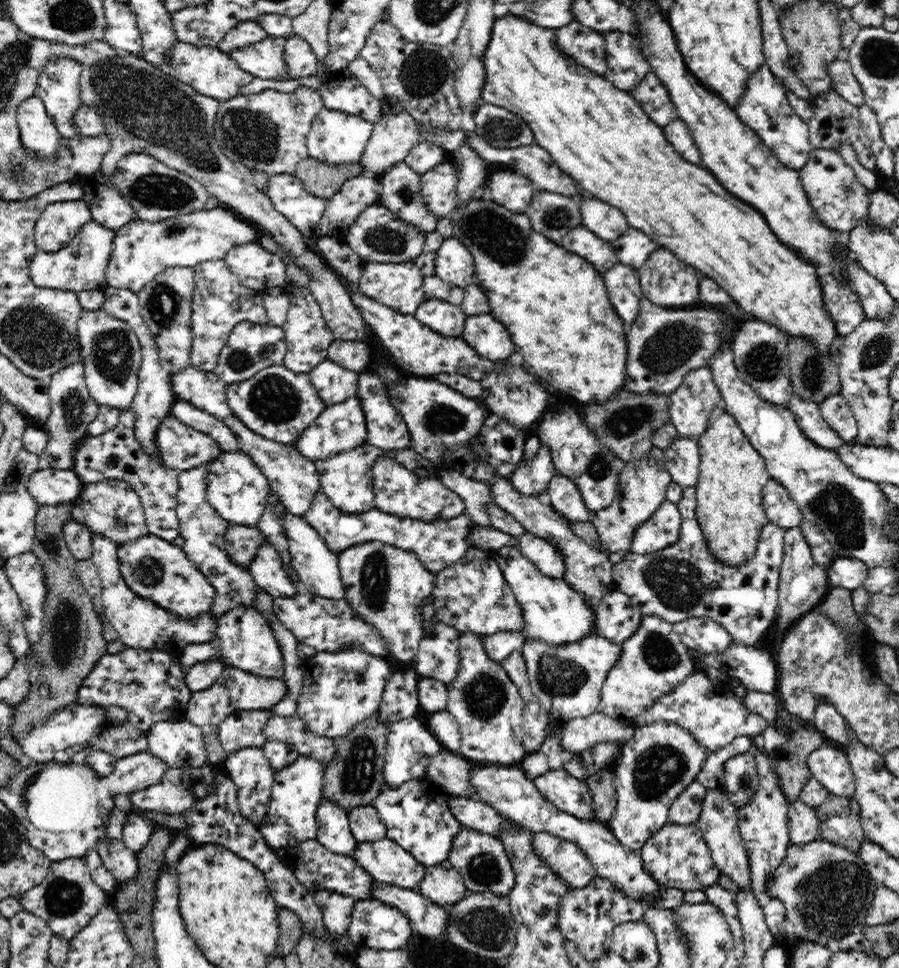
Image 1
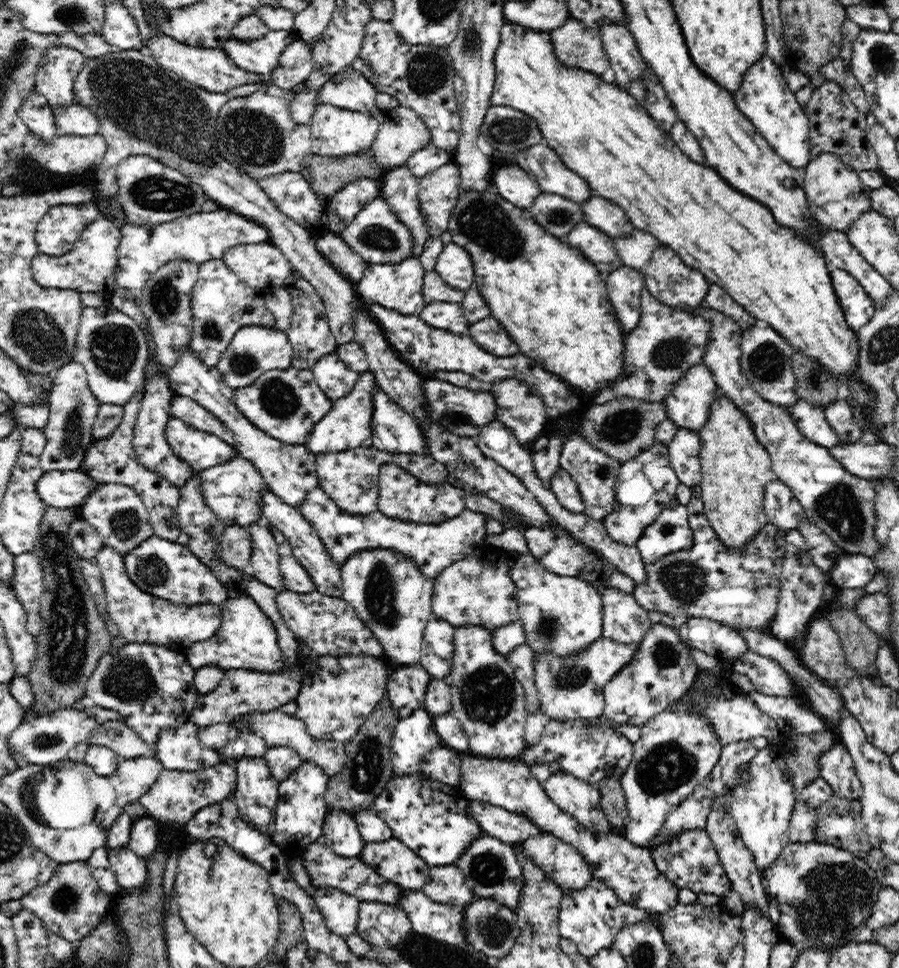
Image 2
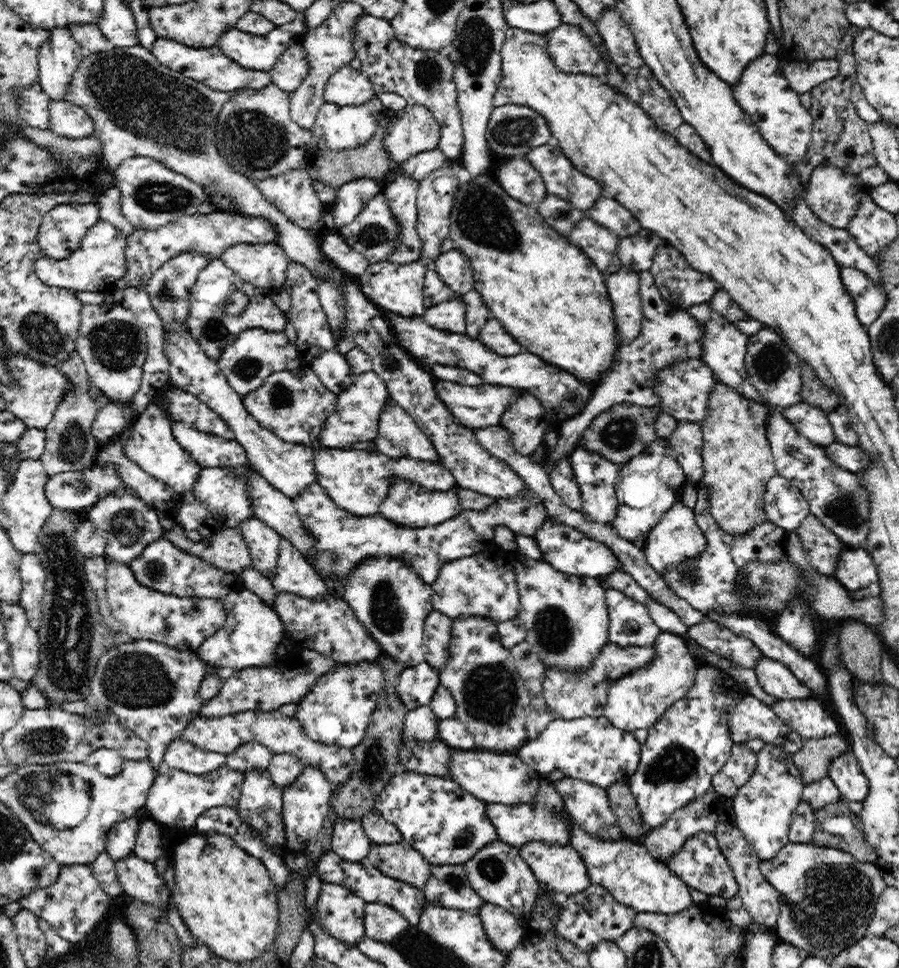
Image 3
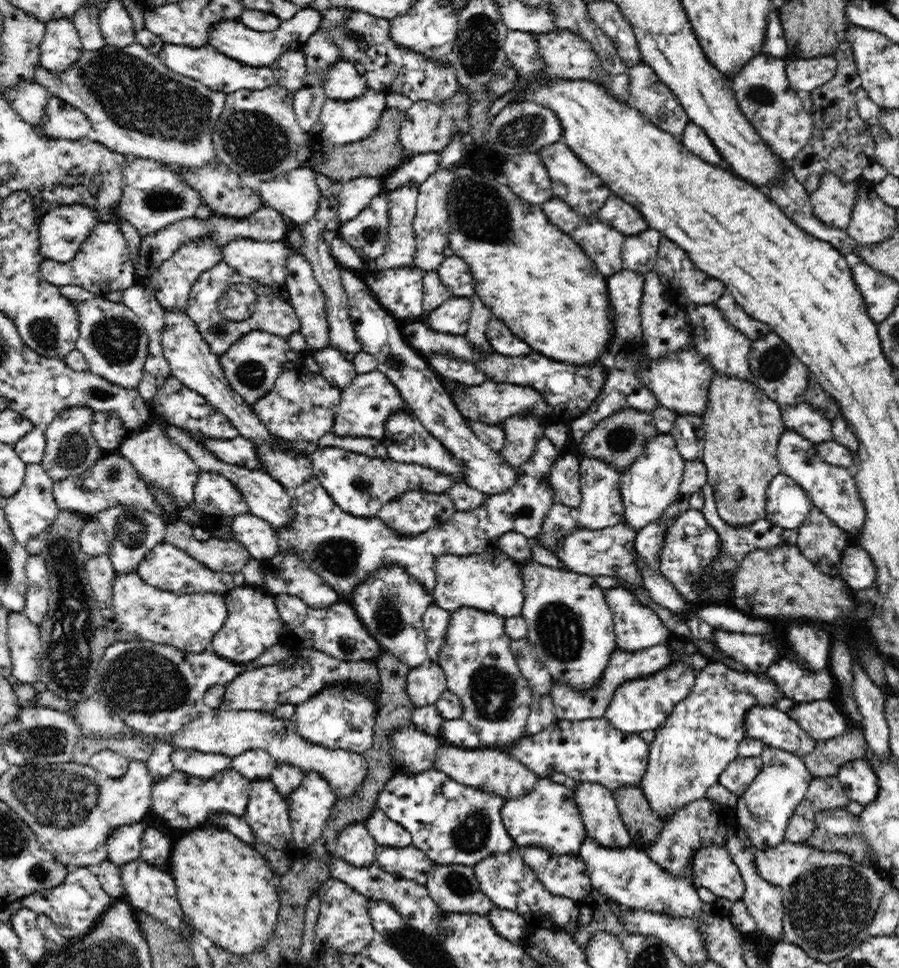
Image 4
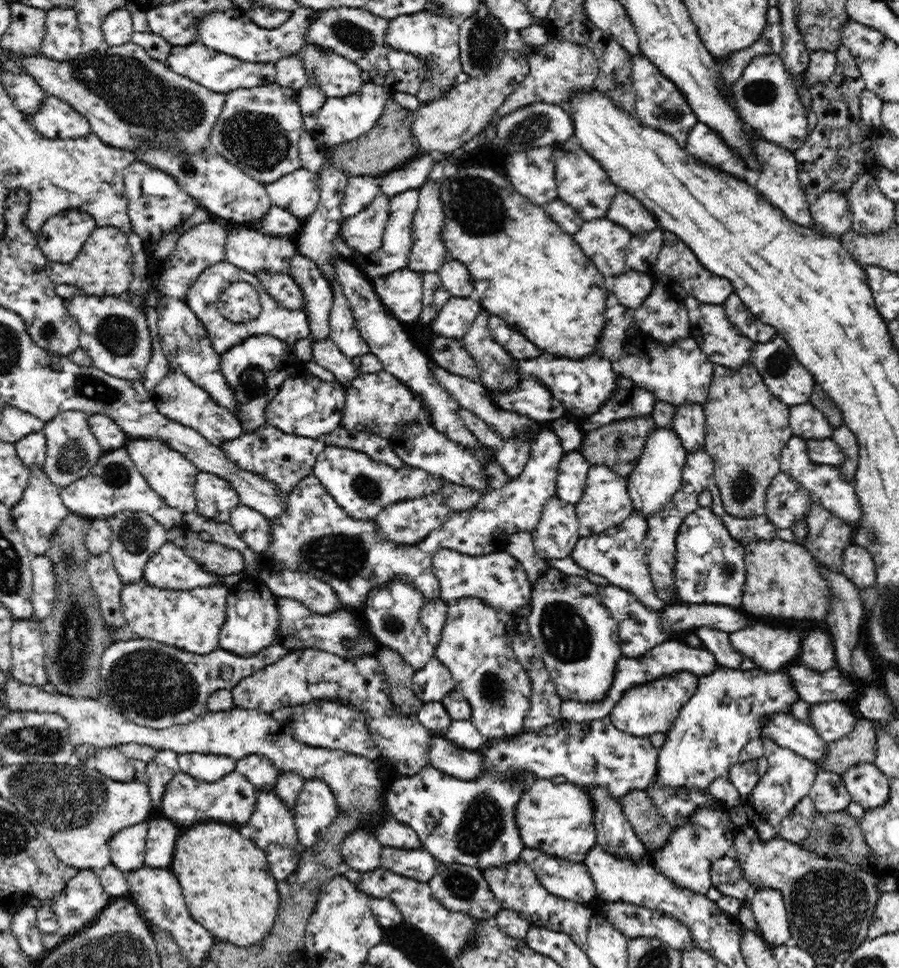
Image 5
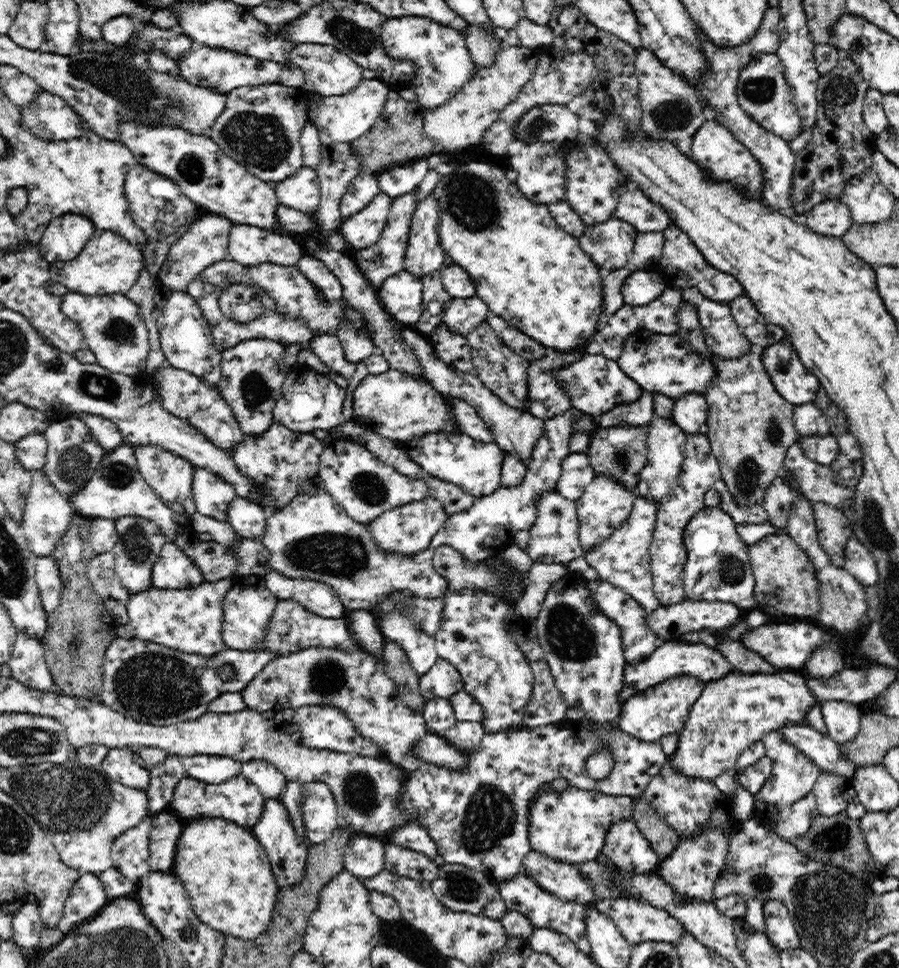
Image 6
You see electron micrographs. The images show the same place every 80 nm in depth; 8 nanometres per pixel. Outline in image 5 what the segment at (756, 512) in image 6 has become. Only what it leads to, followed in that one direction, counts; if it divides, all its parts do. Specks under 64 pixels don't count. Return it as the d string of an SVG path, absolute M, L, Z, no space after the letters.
M715 483L708 490L714 496L709 506L710 510L718 516L724 527L730 531L732 539L738 541L742 547L745 548L748 544L754 542L770 541L777 538L778 530L766 514L753 516L753 518L734 518L734 516L730 516L724 511L721 499L716 495L719 490Z

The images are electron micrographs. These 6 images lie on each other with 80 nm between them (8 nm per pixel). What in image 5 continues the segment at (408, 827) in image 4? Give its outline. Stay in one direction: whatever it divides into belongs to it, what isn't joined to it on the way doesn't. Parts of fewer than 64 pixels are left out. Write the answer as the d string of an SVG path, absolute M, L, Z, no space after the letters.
M609 716L604 718L586 721L586 722L574 722L569 721L564 718L558 719L551 725L541 728L539 731L534 732L522 732L516 734L511 738L494 738L494 740L487 740L485 744L478 750L482 753L484 757L484 774L480 778L474 778L474 780L460 780L459 778L454 778L437 768L434 768L431 764L426 764L422 770L418 771L418 774L414 775L403 775L401 778L392 780L389 784L390 788L386 790L385 810L389 812L391 816L397 821L407 824L410 828L414 829L414 832L418 835L419 841L421 842L421 848L427 850L433 857L439 862L444 864L463 864L475 869L480 869L483 871L486 867L499 867L500 865L505 865L506 863L511 863L512 861L517 861L520 859L521 852L526 848L525 844L522 842L521 834L517 829L517 824L515 824L513 812L519 803L522 794L526 792L523 784L517 784L515 780L515 774L518 771L524 771L526 773L532 773L534 775L534 780L536 779L551 779L554 776L565 776L567 782L571 782L580 788L588 788L592 786L593 788L606 788L608 793L616 800L630 794L632 790L642 790L645 791L648 786L651 786L656 774L657 774L657 762L660 760L659 750L656 749L648 737L637 737L631 734L622 732L618 730L617 727L613 725Z

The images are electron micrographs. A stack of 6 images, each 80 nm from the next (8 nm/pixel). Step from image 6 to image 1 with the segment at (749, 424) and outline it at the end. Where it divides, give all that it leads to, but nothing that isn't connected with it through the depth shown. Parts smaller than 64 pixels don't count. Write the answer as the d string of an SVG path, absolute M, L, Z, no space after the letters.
M718 406L710 414L706 432L699 438L699 479L696 489L696 519L702 527L702 535L708 541L710 553L724 566L742 566L755 558L759 537L764 526L769 524L762 504L763 488L771 478L765 467L764 459L754 450L742 432L736 419L725 409Z

